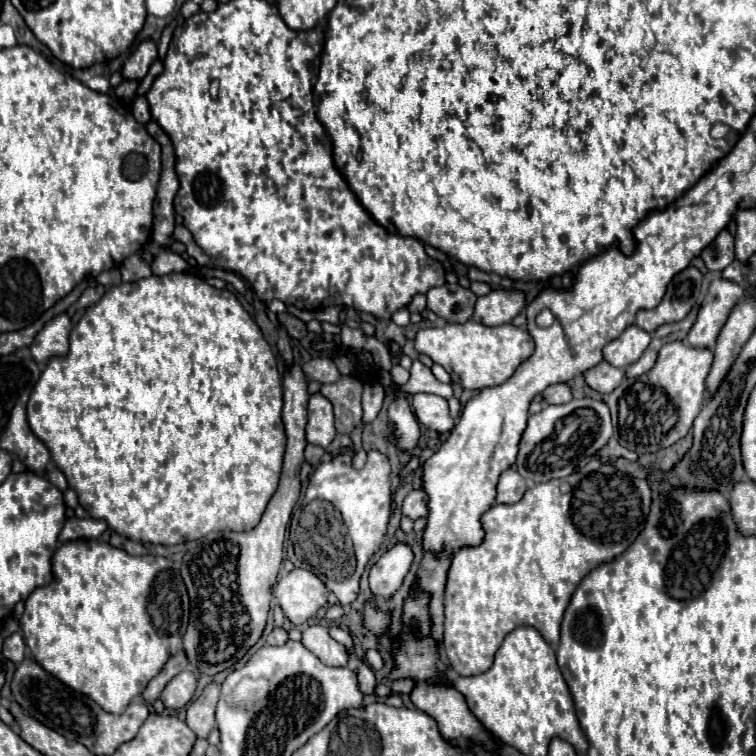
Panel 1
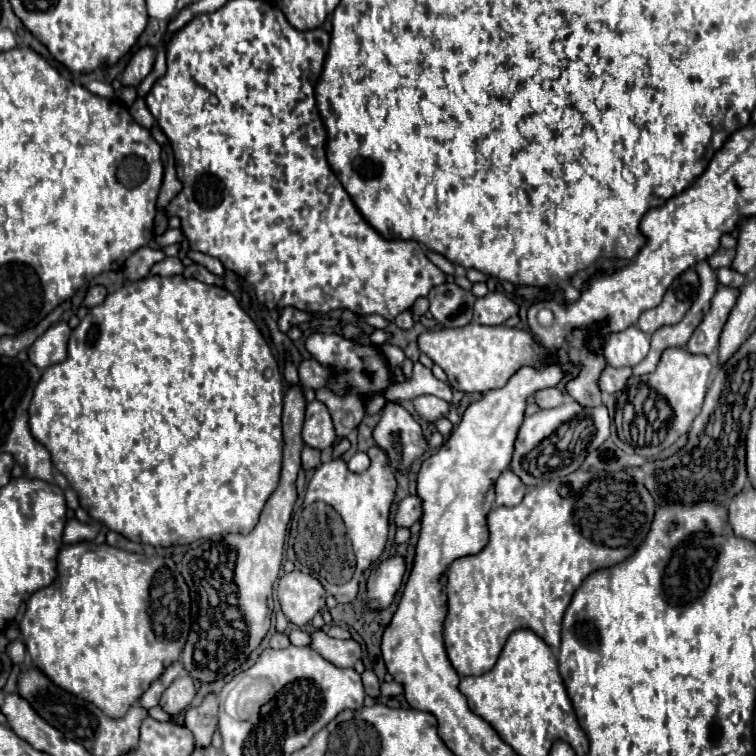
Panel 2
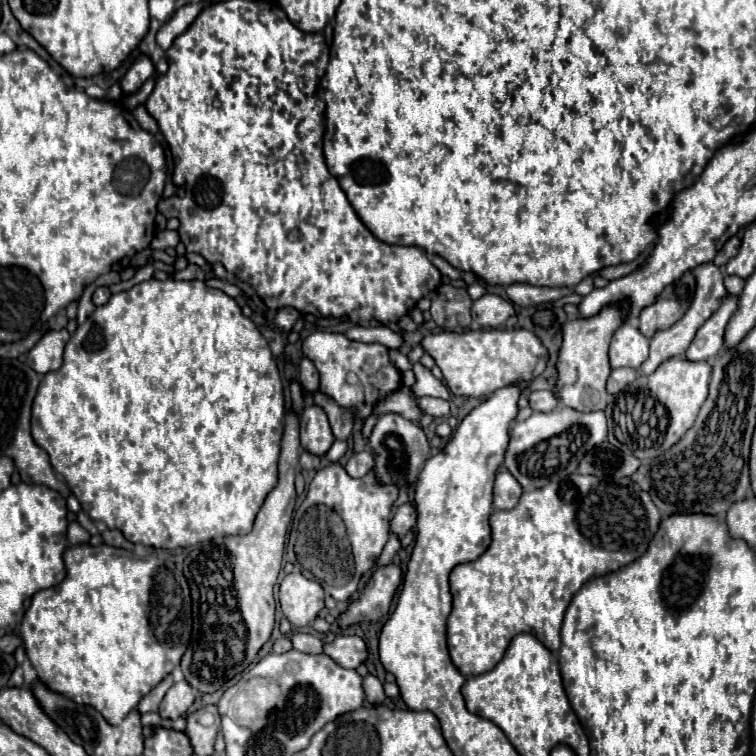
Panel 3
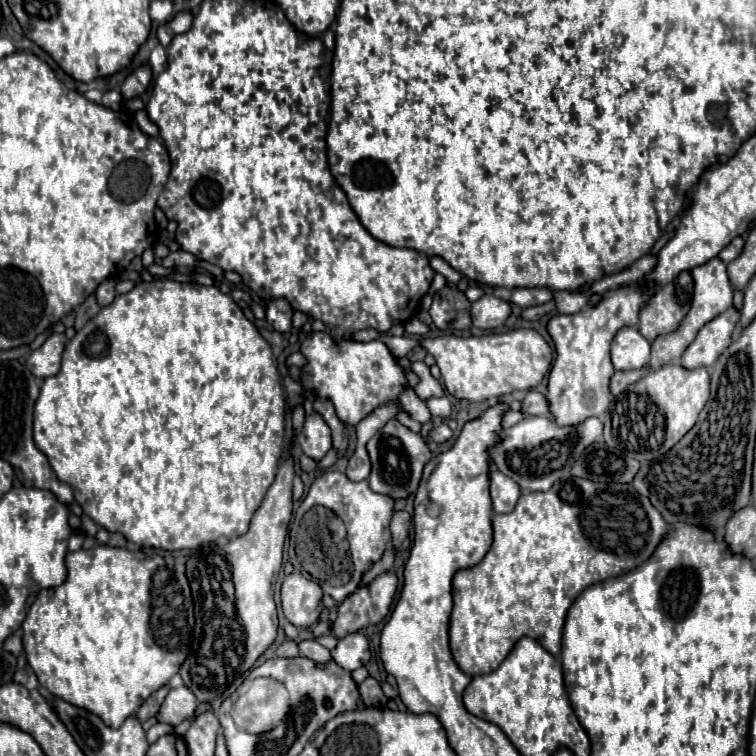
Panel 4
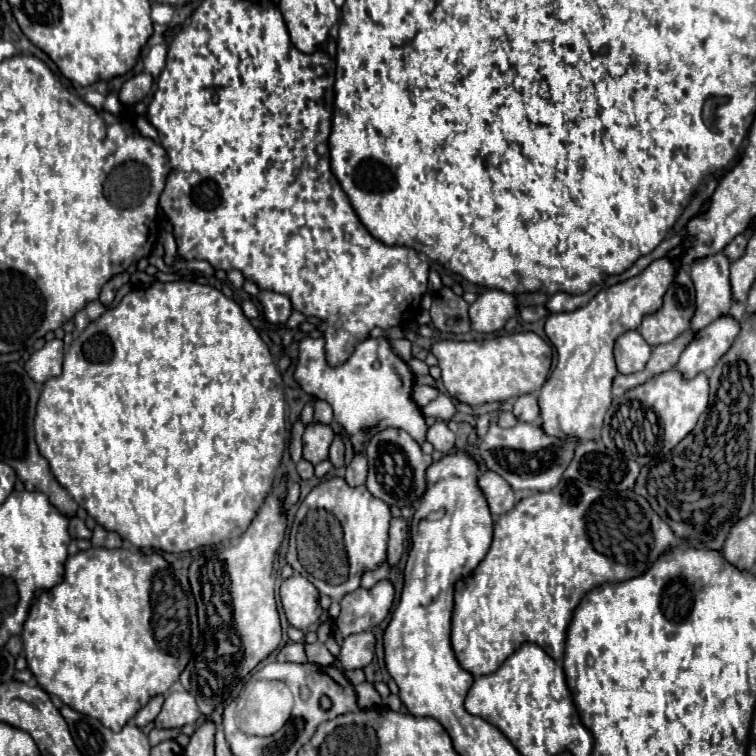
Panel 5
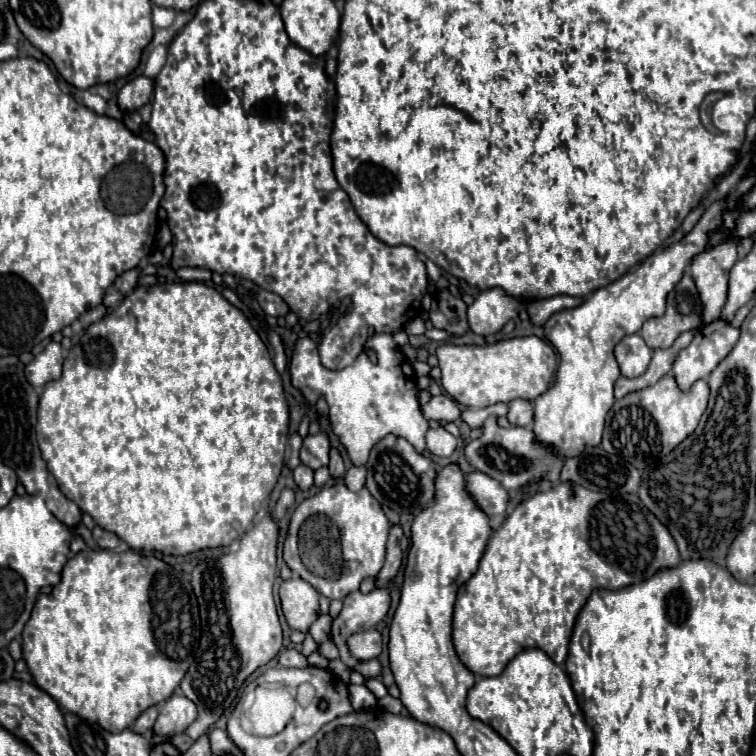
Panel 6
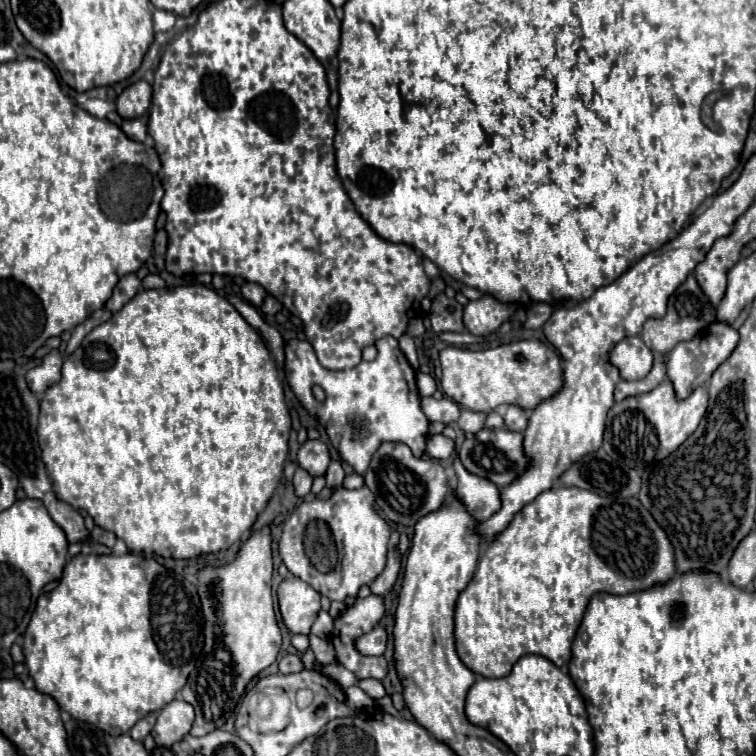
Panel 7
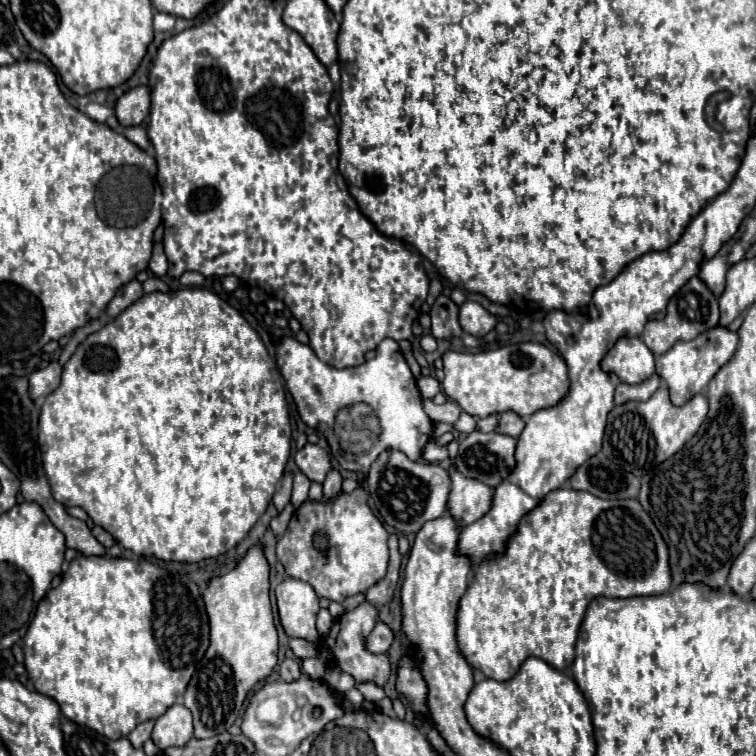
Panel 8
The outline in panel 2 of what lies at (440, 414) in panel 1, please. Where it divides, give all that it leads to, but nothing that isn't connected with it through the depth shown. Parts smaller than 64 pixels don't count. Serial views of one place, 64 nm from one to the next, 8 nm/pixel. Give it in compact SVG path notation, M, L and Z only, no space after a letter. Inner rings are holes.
M418 396L412 402L424 422L434 422L434 426L438 428L438 432L442 436L450 434L452 422L446 418L448 416L448 402L446 400L436 398L436 396Z

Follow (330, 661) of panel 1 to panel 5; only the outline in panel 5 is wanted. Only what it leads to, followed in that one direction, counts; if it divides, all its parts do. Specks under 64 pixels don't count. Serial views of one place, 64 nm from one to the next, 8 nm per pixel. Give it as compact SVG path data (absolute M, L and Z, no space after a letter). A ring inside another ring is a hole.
M360 632L360 634L350 634L342 642L336 660L342 664L344 670L354 670L368 666L372 658L374 658L374 636L370 632Z

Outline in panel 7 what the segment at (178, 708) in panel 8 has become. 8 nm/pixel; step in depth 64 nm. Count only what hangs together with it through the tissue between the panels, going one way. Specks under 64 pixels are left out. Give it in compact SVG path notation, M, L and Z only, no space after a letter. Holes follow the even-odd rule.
M184 700L168 702L152 728L152 736L156 746L172 746L174 742L182 740L184 734L190 732L194 722L194 708Z

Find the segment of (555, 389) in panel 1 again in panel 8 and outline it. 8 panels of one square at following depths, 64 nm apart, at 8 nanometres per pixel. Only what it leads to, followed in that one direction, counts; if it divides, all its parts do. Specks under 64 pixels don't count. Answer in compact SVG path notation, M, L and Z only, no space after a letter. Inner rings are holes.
M504 412L504 414L500 414L498 432L508 434L508 436L520 436L522 430L524 430L524 418L516 416L516 412Z

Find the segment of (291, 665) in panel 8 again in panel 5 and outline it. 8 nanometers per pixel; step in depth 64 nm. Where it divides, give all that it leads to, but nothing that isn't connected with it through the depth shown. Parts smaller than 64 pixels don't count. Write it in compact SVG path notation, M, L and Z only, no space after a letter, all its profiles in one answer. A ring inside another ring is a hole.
M290 642L286 644L282 650L278 650L278 660L280 662L306 662L306 654L304 654L304 644L302 642Z

